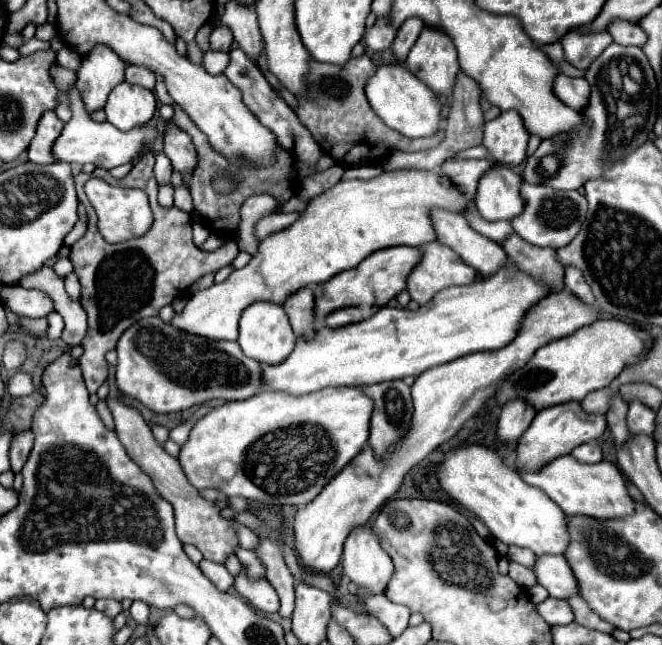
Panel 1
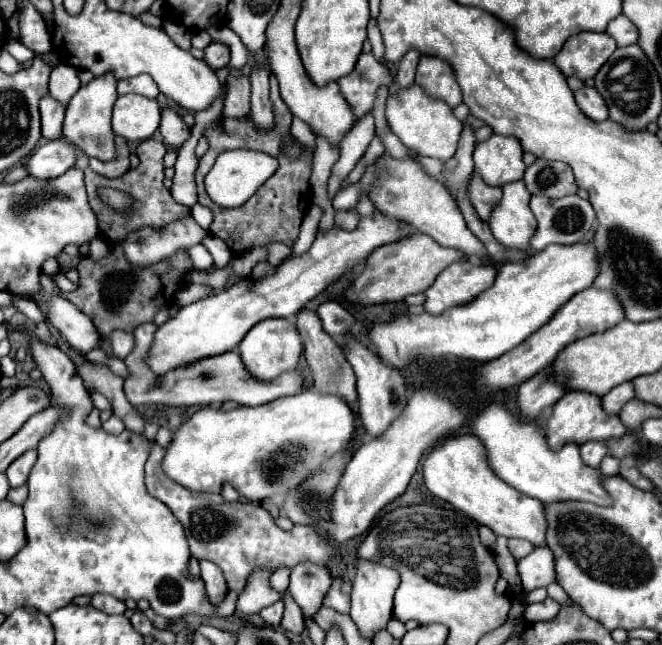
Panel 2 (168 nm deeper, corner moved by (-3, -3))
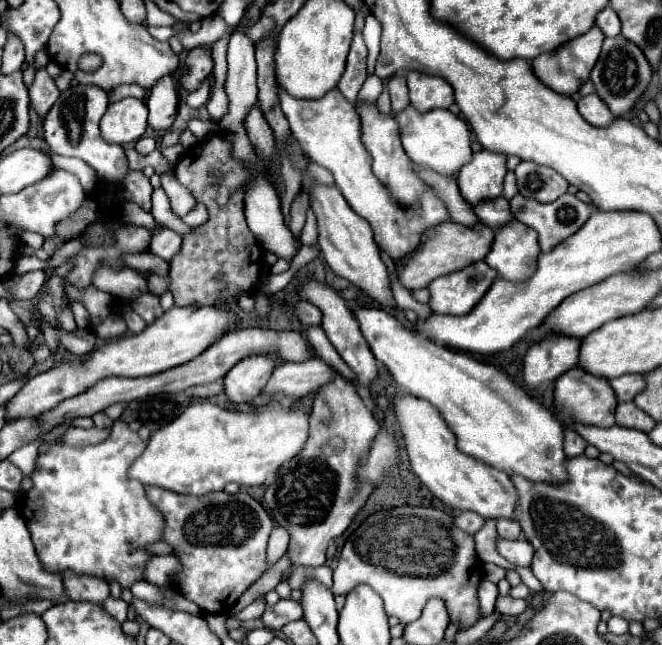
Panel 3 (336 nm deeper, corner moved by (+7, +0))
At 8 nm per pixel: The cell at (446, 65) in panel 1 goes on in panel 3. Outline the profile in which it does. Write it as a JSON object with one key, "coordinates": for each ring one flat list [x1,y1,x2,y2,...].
{"coordinates":[[407,71,407,87,411,105,421,113,437,107,447,109,453,103,453,87,441,77,425,75,421,71]]}

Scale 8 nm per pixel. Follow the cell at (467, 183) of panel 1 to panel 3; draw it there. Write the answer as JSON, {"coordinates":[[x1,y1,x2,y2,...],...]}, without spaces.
{"coordinates":[[503,197,479,201,473,211,481,219,481,223,485,223,491,229,499,229,501,225,505,225,513,217,509,211,509,201]]}

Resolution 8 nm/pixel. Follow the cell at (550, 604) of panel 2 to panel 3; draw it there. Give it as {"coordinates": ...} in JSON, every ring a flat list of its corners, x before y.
{"coordinates":[[509,595,507,597,499,597,497,603,495,603,495,607,499,609,499,613,501,615,509,615,509,617,521,615,527,609,527,605,529,605,527,599,513,599]]}

